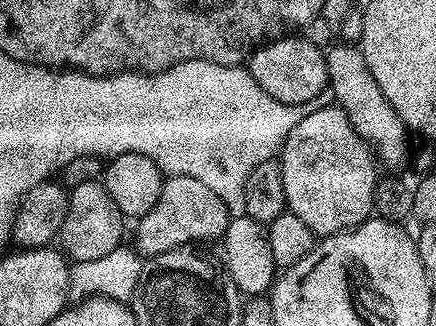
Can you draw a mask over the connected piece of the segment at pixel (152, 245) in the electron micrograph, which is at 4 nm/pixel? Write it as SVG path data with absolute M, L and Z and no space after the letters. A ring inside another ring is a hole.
M178 175L166 178L161 184L159 201L153 208L136 220L137 244L136 250L142 256L152 257L170 251L176 247L192 244L192 239L220 240L224 236L230 221L229 210L223 201L207 185L195 181L195 177L179 177Z

